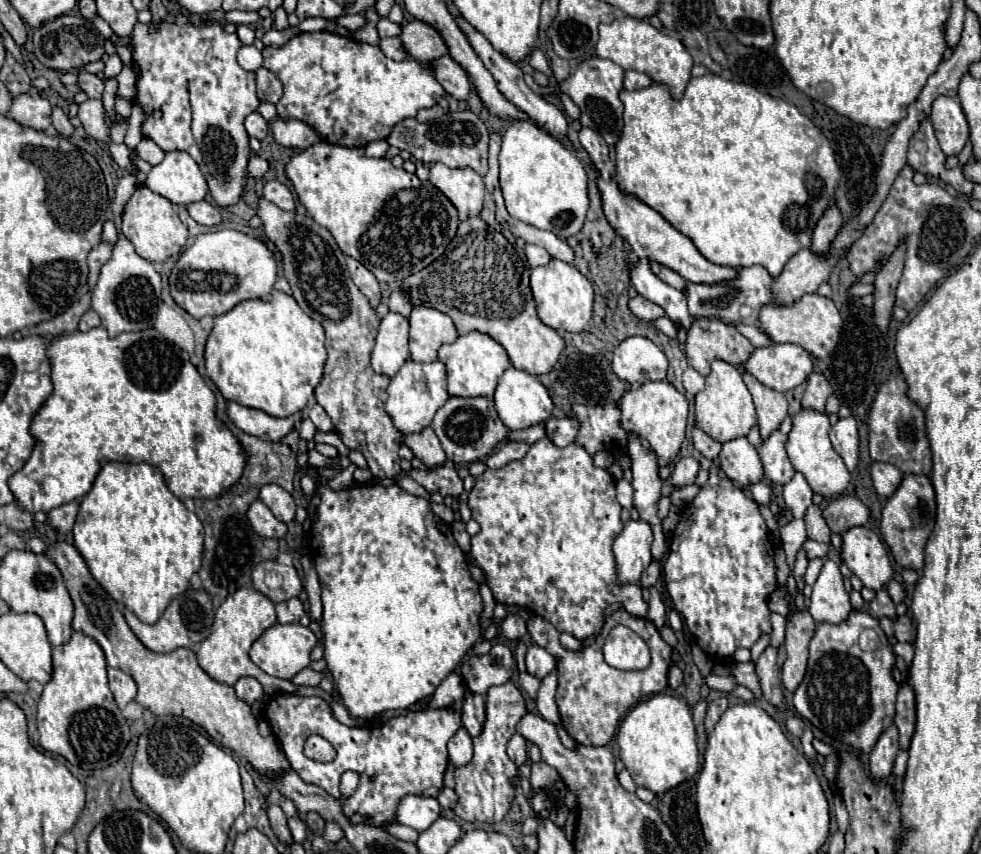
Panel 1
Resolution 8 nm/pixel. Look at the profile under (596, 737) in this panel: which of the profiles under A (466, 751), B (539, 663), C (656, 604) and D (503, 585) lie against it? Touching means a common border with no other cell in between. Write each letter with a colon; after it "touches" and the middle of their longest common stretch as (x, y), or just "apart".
A: apart
B: touches (549, 653)
C: touches (653, 623)
D: touches (548, 621)

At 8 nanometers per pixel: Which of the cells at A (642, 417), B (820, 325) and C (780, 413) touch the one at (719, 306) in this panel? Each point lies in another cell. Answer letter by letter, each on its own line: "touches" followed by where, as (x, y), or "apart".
A: apart
B: touches (759, 310)
C: apart

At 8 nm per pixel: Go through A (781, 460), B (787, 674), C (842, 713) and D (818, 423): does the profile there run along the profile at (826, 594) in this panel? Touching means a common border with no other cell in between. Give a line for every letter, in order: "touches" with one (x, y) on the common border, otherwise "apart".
A: apart
B: touches (811, 616)
C: touches (835, 623)
D: apart

